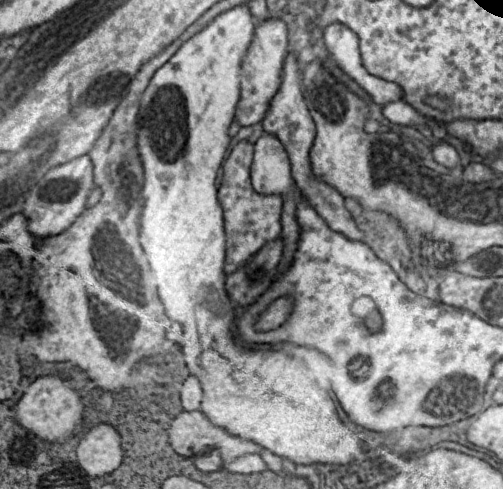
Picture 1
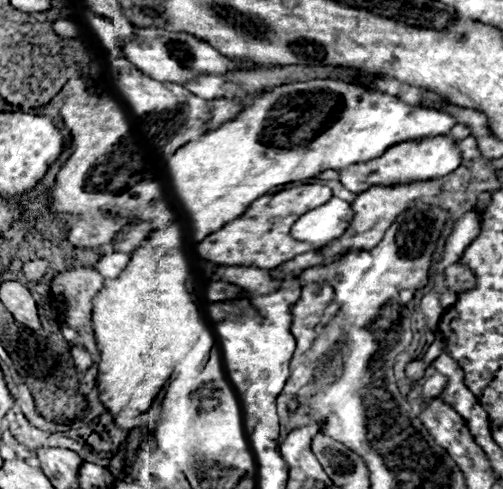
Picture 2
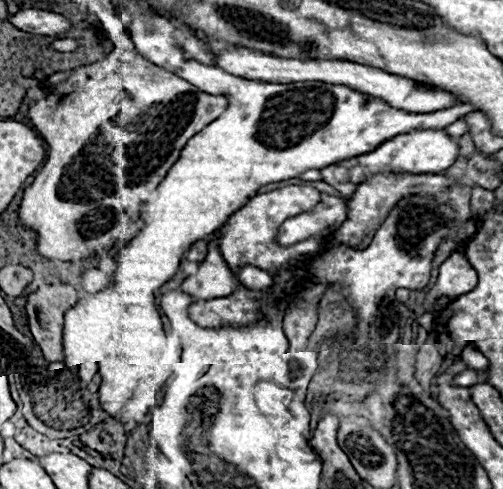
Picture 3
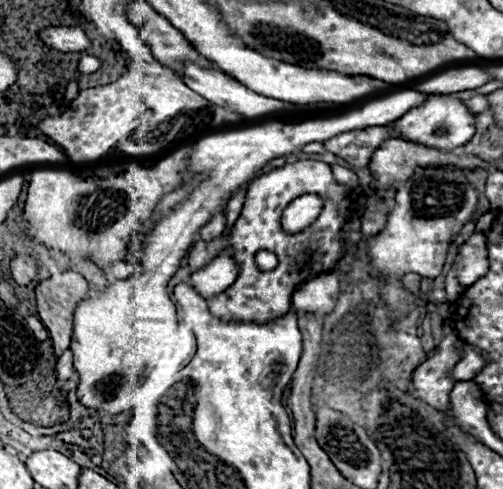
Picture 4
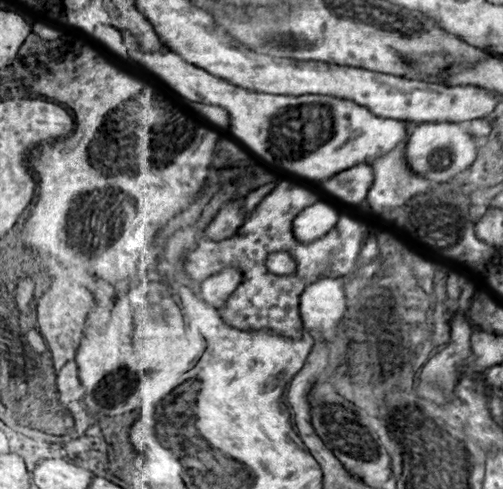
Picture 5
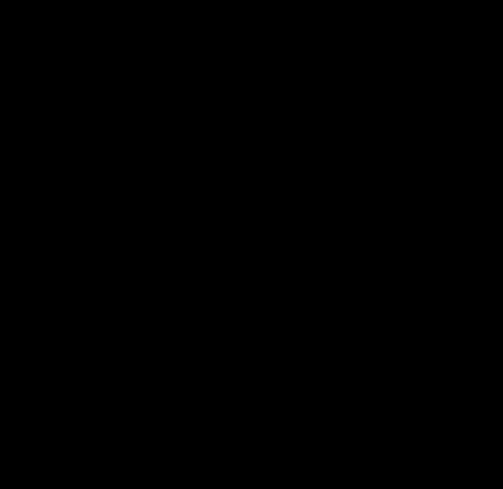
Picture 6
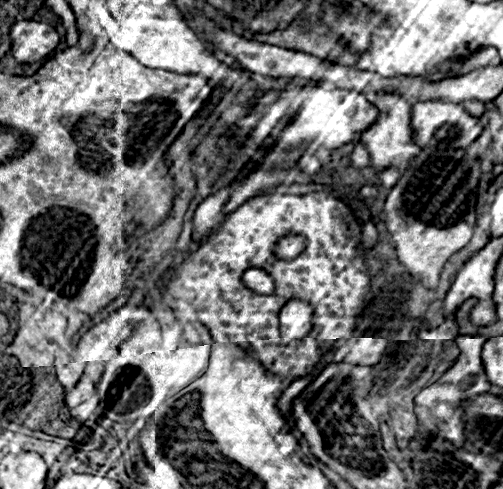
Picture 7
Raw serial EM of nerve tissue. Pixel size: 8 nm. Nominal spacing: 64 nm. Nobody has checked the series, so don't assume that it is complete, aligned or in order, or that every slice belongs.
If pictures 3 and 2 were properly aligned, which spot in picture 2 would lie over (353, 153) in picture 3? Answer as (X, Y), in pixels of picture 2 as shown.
(363, 154)

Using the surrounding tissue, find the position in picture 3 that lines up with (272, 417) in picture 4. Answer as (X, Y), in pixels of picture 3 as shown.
(289, 420)

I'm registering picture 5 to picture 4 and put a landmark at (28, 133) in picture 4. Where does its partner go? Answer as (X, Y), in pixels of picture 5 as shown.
(34, 95)

